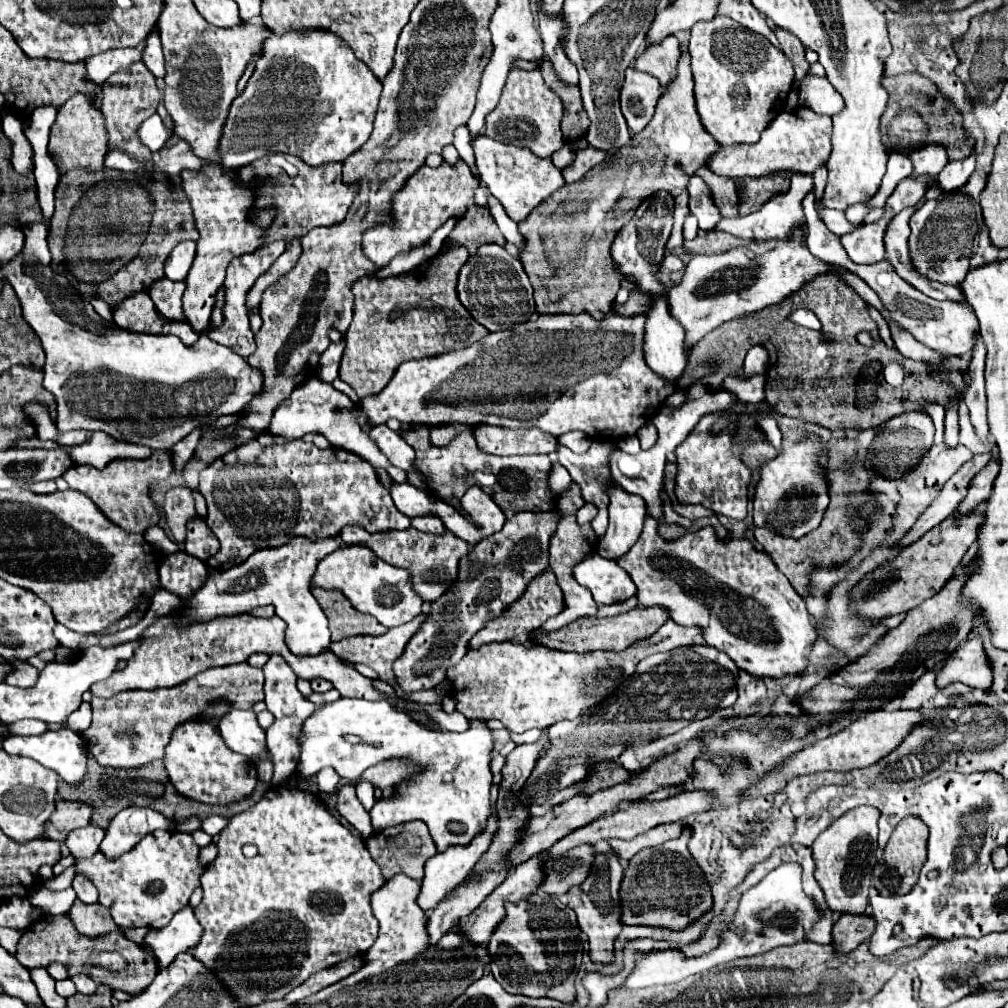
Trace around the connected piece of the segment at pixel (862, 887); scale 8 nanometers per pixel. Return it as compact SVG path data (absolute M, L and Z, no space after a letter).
M862 805L850 809L842 817L838 817L828 829L824 829L814 845L812 845L812 859L816 863L814 877L824 891L826 903L830 911L848 913L848 915L862 915L868 907L868 873L872 863L876 863L876 843L878 837L878 809Z

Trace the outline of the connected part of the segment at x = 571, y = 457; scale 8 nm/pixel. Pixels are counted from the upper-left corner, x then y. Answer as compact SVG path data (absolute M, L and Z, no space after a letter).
M593 440L590 449L588 449L588 453L584 453L584 455L574 455L572 451L568 451L568 449L562 447L562 445L558 445L558 449L556 449L560 463L568 469L570 477L572 477L576 483L580 483L584 501L594 503L594 505L598 507L597 516L592 520L592 527L594 527L594 531L598 533L598 537L603 537L608 527L608 489L616 485L614 479L612 479L612 475L610 475L610 455L612 455L612 449L614 449L614 447L610 447L610 445L612 445L612 443L609 443L607 440Z

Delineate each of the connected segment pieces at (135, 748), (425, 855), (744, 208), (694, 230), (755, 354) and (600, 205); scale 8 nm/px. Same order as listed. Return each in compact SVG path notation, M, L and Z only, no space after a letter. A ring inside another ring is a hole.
M242 663L206 669L204 673L194 675L194 679L182 683L184 689L170 687L158 691L122 691L110 699L92 697L92 725L82 731L80 737L84 743L88 739L88 751L100 765L136 769L164 757L164 747L178 723L202 719L212 701L228 701L234 709L250 709L254 703L264 699L262 685L262 669Z
M398 827L378 831L366 841L366 847L372 859L382 867L382 875L386 875L386 879L404 873L420 881L424 877L424 863L438 853L434 841L430 839L424 843L420 837L400 841L400 837L396 837L396 829Z
M766 175L766 177L744 177L742 187L738 189L738 215L744 217L748 213L754 213L762 209L764 203L768 203L774 195L782 195L790 189L790 177L788 175Z
M692 213L684 219L682 235L684 235L684 239L694 239L698 235L698 223L696 223L696 217Z
M762 346L752 347L746 354L744 360L744 378L752 377L756 374L765 373L769 365L769 355Z
M682 41L678 73L664 87L652 121L640 133L634 133L630 143L614 155L614 163L622 163L622 167L606 167L602 169L604 173L592 181L564 185L518 223L518 231L526 241L526 247L520 251L520 261L530 277L536 311L540 315L590 313L594 319L604 319L606 313L612 311L622 283L622 279L610 271L610 243L614 241L614 231L634 215L644 199L660 191L682 191L688 185L688 177L706 165L706 157L720 149L710 135L702 131L692 89L688 43ZM634 157L640 159L626 167L626 159Z

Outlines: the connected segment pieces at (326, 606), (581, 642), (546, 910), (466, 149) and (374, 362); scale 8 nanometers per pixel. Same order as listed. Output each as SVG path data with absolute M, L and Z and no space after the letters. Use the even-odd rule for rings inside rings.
M312 585L310 591L330 621L332 641L342 641L354 635L382 635L388 631L378 621L374 621L370 615L356 611L352 603L342 595L342 591L322 589L316 585Z
M646 607L646 609L630 609L628 613L620 613L616 617L606 617L606 619L578 619L574 623L568 623L560 627L558 631L552 633L542 633L532 631L530 641L536 645L546 645L550 649L560 649L560 651L574 651L574 653L588 653L588 651L624 651L626 647L634 645L636 641L648 639L650 635L656 633L658 627L668 619L666 609L662 607Z
M536 893L522 903L508 903L506 923L494 931L488 951L492 957L492 975L504 991L528 997L550 997L568 1005L576 1001L574 979L584 949L574 911L556 897Z
M462 125L462 127L456 129L456 133L454 133L454 147L458 149L460 157L468 163L470 171L474 173L474 177L480 181L480 173L478 173L476 163L474 163L474 151L472 151L472 145L470 145L470 135L466 131L466 125Z
M454 247L438 253L410 273L386 279L365 276L354 283L354 303L366 303L366 306L354 307L352 322L344 333L346 347L340 363L340 379L348 383L358 397L382 391L404 361L432 357L448 349L464 349L488 335L456 297L458 269L466 259L468 249ZM450 327L456 327L456 331Z

